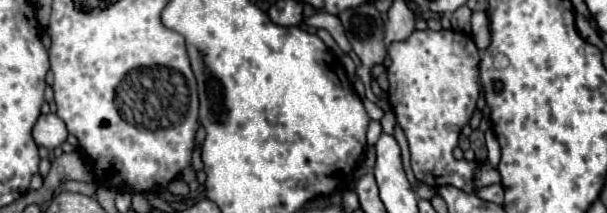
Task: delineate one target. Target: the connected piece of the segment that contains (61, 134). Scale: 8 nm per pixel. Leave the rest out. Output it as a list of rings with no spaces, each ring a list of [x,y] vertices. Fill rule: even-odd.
[[[48,113],[48,115],[40,115],[34,129],[32,129],[32,137],[36,141],[36,145],[42,145],[42,147],[48,147],[48,149],[54,149],[58,145],[62,145],[68,137],[68,129],[64,125],[64,121],[54,115],[54,113]]]

